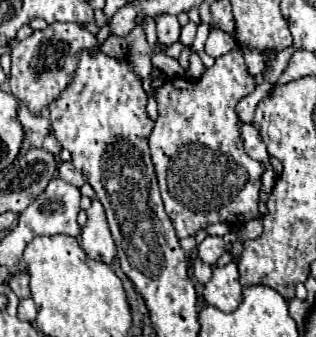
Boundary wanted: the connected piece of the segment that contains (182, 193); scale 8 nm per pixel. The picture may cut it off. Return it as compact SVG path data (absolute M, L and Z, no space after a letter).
M234 48L228 54L216 58L214 66L208 68L202 78L172 78L152 92L158 102L158 120L150 134L152 162L156 166L156 176L166 212L176 228L178 238L196 236L208 224L226 222L230 226L242 226L244 222L258 218L258 190L260 176L264 170L260 162L252 160L238 142L240 118L236 114L236 104L244 96L254 92L254 88L256 80L252 74L248 74L240 50Z

